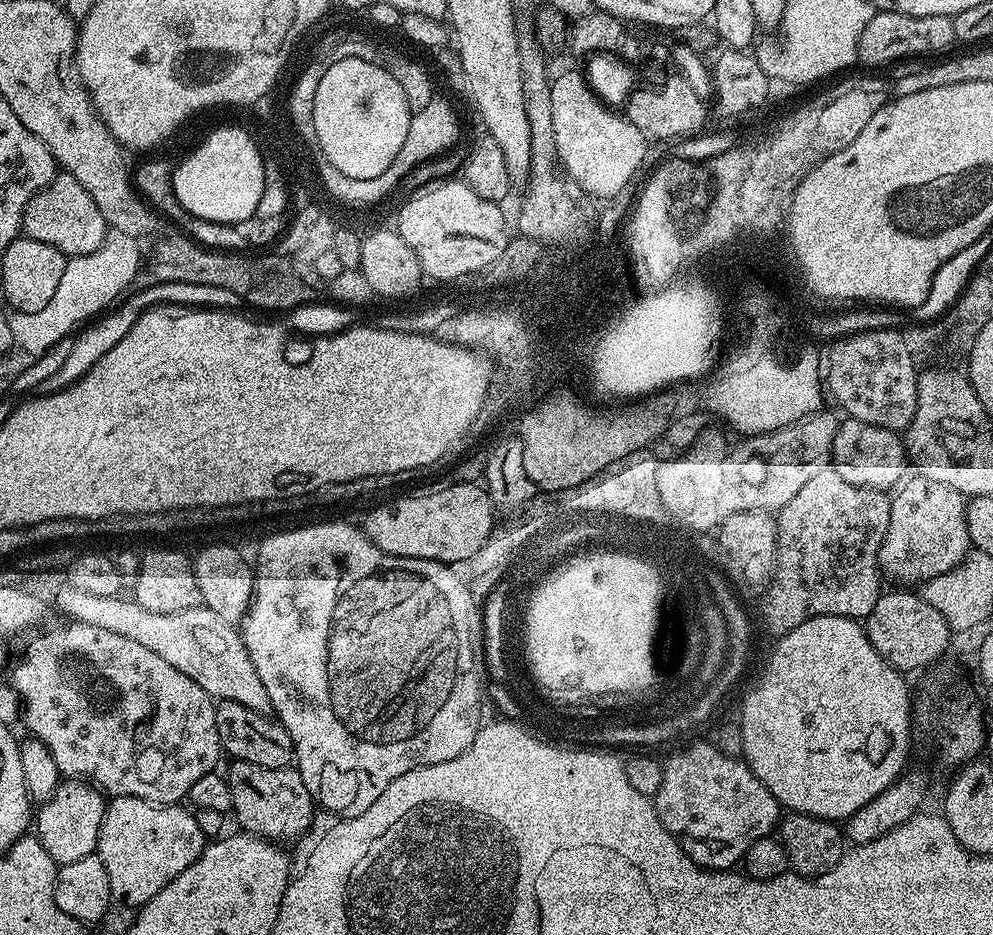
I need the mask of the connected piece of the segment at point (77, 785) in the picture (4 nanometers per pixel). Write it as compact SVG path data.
M79 778L61 782L52 797L43 801L34 812L34 834L40 844L46 846L48 858L59 866L93 855L100 837L105 807L106 800L101 789Z

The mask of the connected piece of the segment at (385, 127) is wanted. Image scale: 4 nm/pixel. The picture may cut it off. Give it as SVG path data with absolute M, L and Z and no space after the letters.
M356 57L333 60L330 70L322 74L322 82L318 82L312 113L325 159L334 170L342 170L346 178L354 179L378 178L398 158L412 116L402 86L387 70Z

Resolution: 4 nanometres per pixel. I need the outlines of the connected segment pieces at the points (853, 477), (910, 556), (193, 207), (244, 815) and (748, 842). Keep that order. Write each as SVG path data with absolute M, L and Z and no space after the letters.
M845 419L837 427L832 447L831 467L836 469L846 482L854 486L892 490L905 479L906 444L897 433L889 428L867 424L861 420Z
M919 474L909 475L891 497L890 522L880 551L881 573L887 579L889 576L892 580L901 580L904 583L901 585L920 586L954 570L970 553L967 509L968 500L954 486Z
M244 126L214 129L180 165L175 165L172 174L174 194L187 212L233 226L256 215L263 184L263 159L251 131Z
M232 760L226 779L232 795L231 815L249 836L261 836L264 840L285 842L300 836L312 824L314 801L306 782L302 782L295 767L263 768L250 762Z
M711 742L694 743L663 761L662 786L656 791L654 807L662 826L694 863L701 868L732 870L758 838L777 831L782 809L743 759L722 754Z

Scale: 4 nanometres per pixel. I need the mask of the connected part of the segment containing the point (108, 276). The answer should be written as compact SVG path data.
M112 232L104 244L98 246L98 250L85 256L71 257L66 270L62 270L62 279L58 281L50 302L46 302L42 310L34 310L34 314L12 312L9 315L10 331L16 348L29 352L29 357L39 358L59 340L69 339L73 335L72 331L75 333L81 326L99 317L108 308L107 304L115 305L133 287L136 274L142 267L140 248L136 244L139 244L137 237Z

